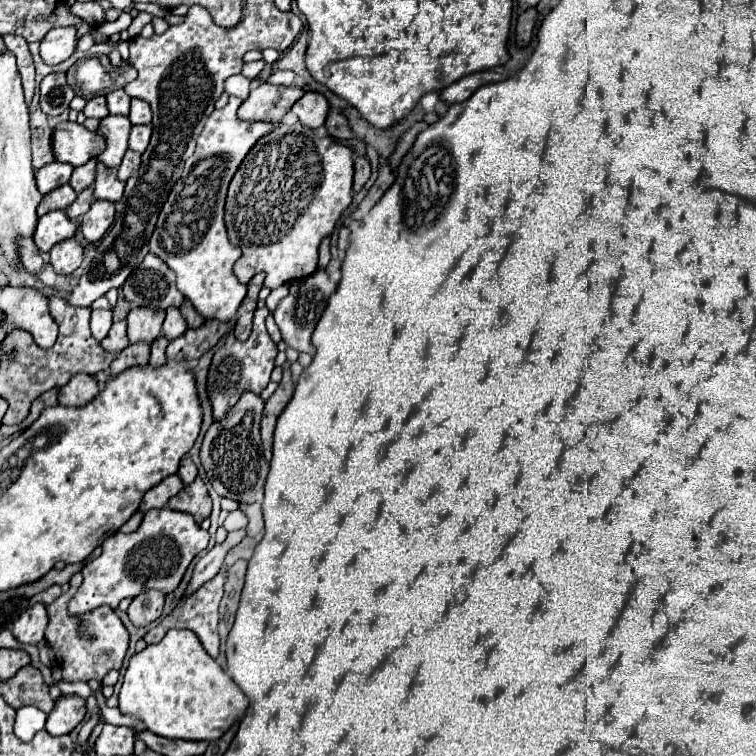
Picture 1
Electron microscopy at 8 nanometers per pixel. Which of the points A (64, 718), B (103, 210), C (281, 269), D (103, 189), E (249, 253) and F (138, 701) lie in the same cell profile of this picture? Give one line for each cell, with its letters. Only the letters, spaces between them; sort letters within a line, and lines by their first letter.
A
B
C E
D
F

